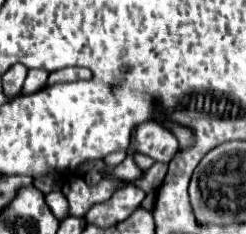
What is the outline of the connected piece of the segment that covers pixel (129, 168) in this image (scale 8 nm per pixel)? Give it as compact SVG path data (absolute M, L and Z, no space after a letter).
M136 151L126 153L126 159L114 169L114 175L118 175L120 179L138 179L142 175L142 169L136 165L134 155L136 155Z

